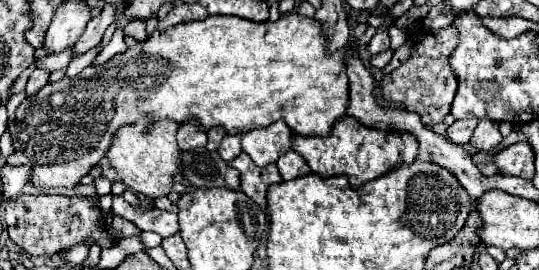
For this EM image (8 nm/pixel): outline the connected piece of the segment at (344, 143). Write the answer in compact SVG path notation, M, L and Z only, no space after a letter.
M342 118L332 128L332 134L326 138L320 136L292 136L292 150L298 152L312 172L320 174L322 178L330 176L348 176L352 188L360 188L364 182L384 176L388 170L394 170L402 164L412 164L418 154L418 142L412 134L398 134L398 132L384 132L376 128L368 128L356 118Z

